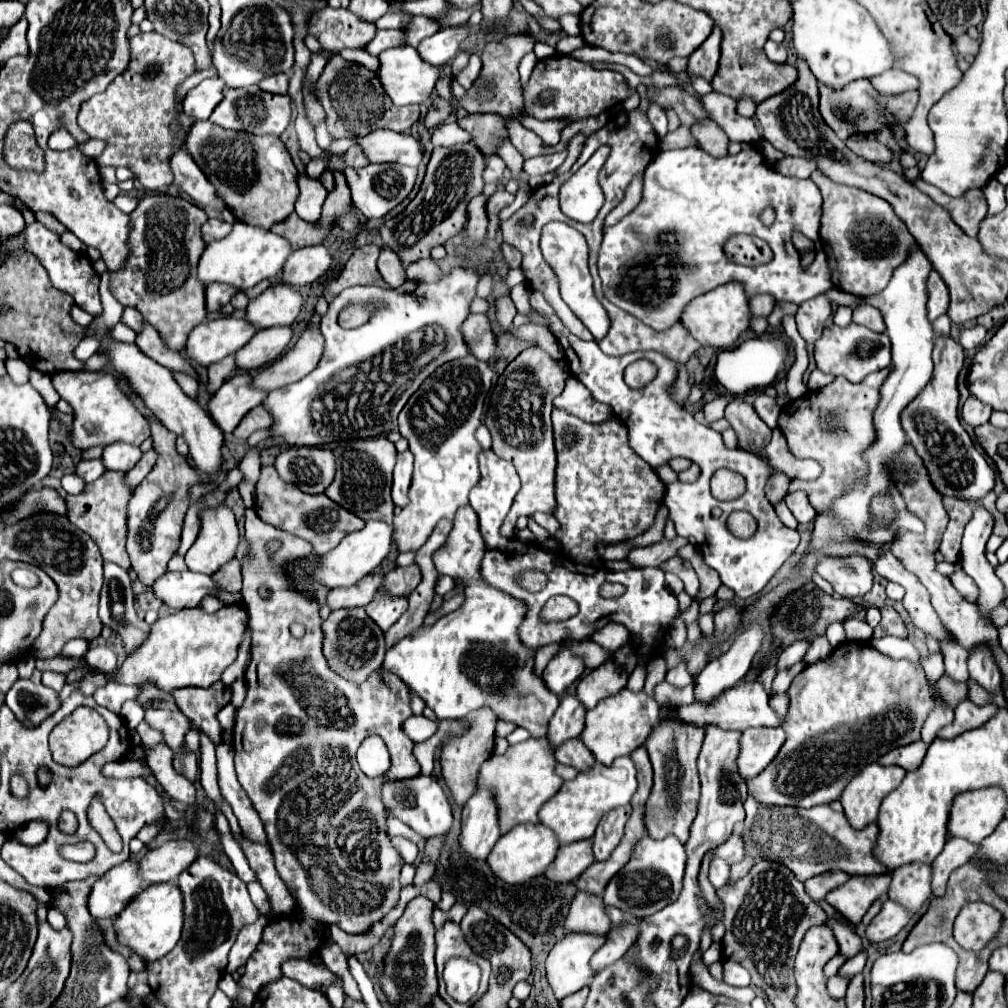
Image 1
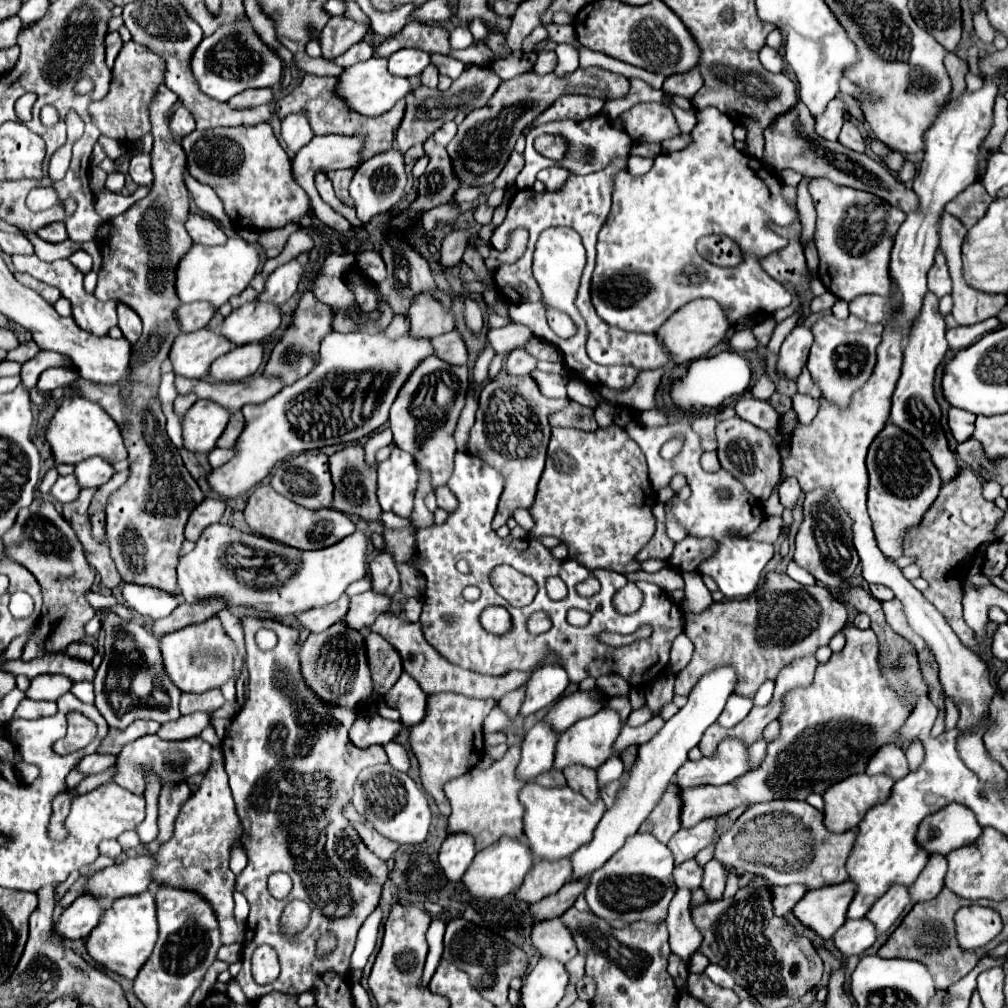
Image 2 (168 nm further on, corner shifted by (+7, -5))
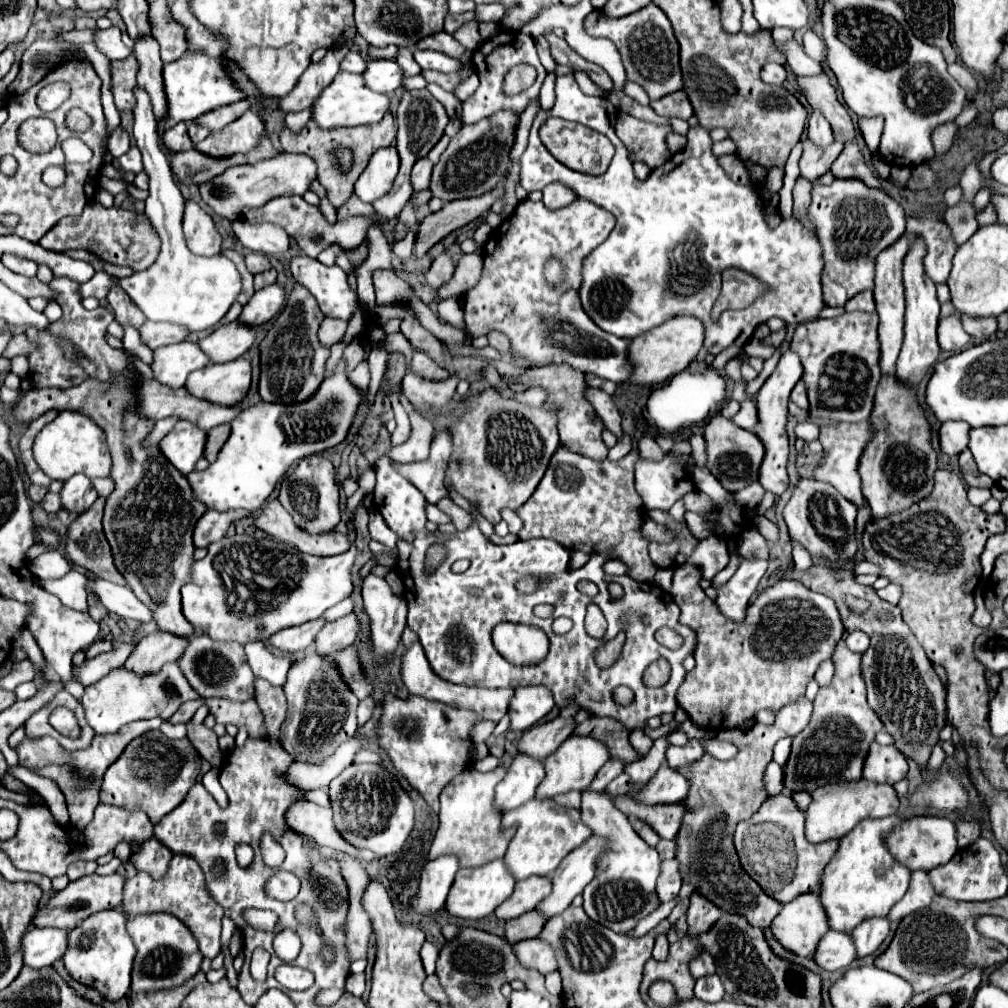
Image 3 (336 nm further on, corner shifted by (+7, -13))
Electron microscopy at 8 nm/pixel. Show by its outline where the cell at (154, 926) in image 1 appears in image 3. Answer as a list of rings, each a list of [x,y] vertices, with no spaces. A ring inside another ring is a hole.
[[[103,910],[85,918],[69,932],[69,944],[63,954],[63,964],[69,976],[81,984],[95,988],[105,1000],[117,1002],[129,992],[131,966],[133,966],[133,940],[125,932],[127,918],[119,910]]]

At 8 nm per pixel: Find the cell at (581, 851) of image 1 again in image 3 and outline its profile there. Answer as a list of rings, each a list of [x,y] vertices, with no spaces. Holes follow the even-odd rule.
[[[529,876],[515,884],[513,894],[495,908],[495,916],[501,920],[517,918],[535,908],[549,894],[549,878],[545,876]]]

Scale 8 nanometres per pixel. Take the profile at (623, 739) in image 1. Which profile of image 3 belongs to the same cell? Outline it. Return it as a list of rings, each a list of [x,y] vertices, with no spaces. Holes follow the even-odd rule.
[[[569,736],[543,764],[545,764],[545,778],[537,786],[537,800],[549,800],[557,794],[565,794],[569,790],[583,790],[591,784],[599,768],[609,760],[609,750],[603,742],[591,736]]]

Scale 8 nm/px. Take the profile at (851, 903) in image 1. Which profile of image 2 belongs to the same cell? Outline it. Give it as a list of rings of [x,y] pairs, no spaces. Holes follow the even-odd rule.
[[[847,880],[835,886],[823,886],[817,890],[809,890],[793,908],[795,916],[809,928],[813,928],[821,938],[833,938],[845,920],[847,908],[857,892],[857,886]]]

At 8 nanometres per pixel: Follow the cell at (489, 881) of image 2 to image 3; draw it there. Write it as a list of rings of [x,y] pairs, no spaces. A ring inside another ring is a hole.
[[[493,860],[481,868],[463,868],[457,872],[457,876],[451,884],[451,890],[449,890],[449,896],[445,902],[445,910],[451,916],[463,918],[463,920],[485,918],[513,894],[513,886],[515,886],[515,880],[509,876],[509,872],[505,872],[503,860]]]

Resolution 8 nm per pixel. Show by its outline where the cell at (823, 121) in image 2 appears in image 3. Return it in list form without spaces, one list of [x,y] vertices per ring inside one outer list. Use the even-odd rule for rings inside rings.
[[[803,142],[803,156],[799,161],[801,176],[811,182],[817,182],[825,172],[831,170],[831,164],[837,160],[843,144],[831,144],[829,148],[813,148],[813,144]]]

